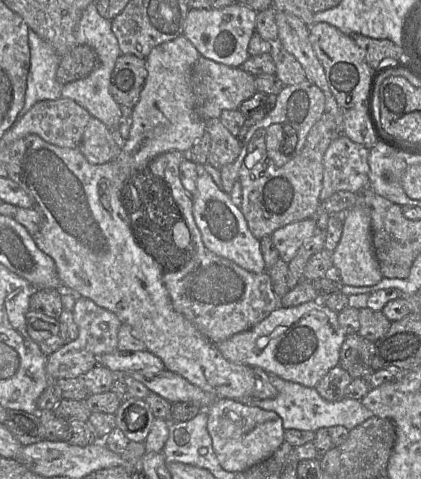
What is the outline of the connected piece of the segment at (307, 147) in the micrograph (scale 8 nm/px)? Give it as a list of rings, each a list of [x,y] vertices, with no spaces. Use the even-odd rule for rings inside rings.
[[[324,113],[309,131],[302,151],[281,167],[275,166],[268,158],[266,149],[266,129],[255,131],[247,145],[247,154],[239,172],[239,183],[242,188],[242,211],[251,233],[258,239],[271,236],[272,233],[287,224],[314,218],[320,209],[320,192],[323,180],[323,158],[330,143],[339,136],[339,126],[334,117]]]

